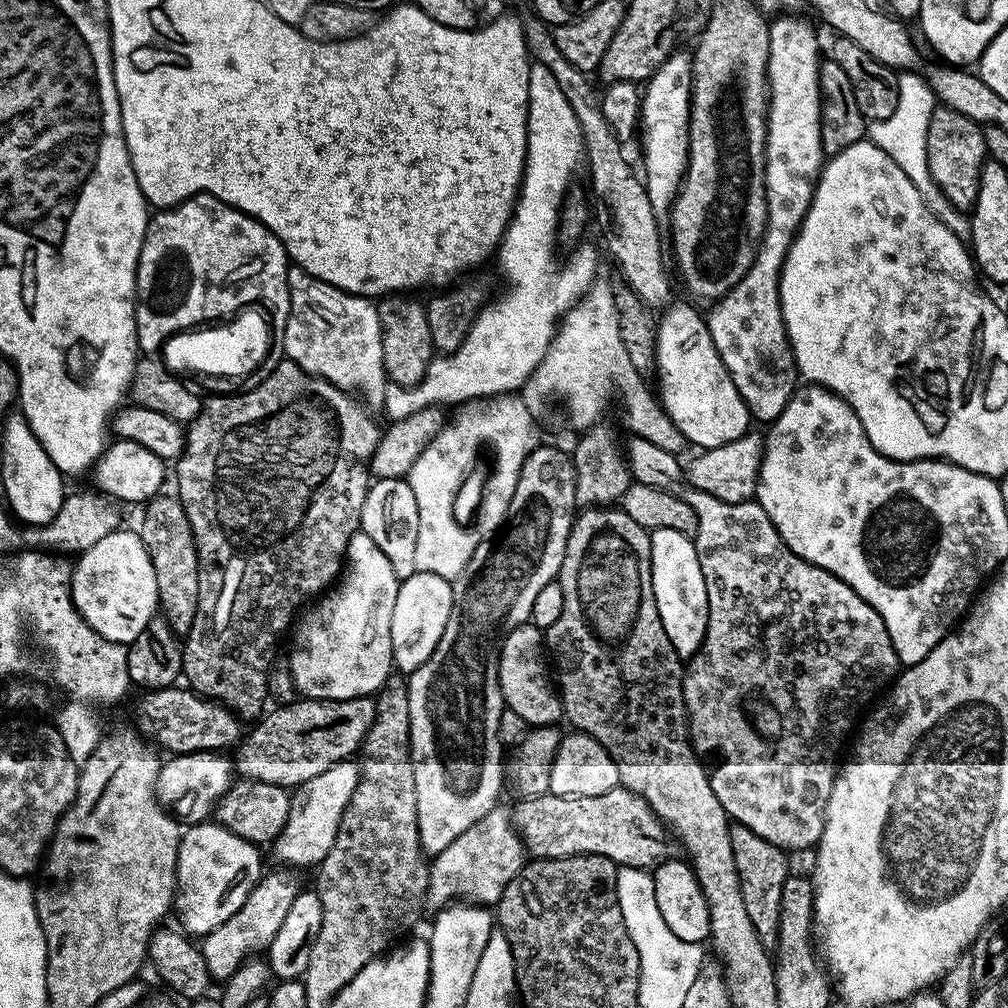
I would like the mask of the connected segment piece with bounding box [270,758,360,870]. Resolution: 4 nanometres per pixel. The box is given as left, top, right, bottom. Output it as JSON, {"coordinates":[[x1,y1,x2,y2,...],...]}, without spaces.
{"coordinates":[[349,758,330,766,330,770,318,774,318,778,310,778,291,793,286,824,270,845,270,851,284,863,281,865,292,870,315,869,324,861,326,854,330,854,330,846,334,846,342,814,359,781,360,765,355,759]]}

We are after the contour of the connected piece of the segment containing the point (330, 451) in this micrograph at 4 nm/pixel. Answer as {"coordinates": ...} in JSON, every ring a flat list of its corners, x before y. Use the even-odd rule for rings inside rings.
{"coordinates":[[281,359,276,369,258,386,240,390,237,396,212,396,209,400,205,399,200,413,187,425,184,454,174,464,174,492,186,510,186,518,190,518,198,550,198,614,194,614,194,622,188,635,182,640,182,676,185,681,188,679,186,684,191,691,207,699,216,700,219,704,225,704,244,722,255,721,265,711,264,699,268,696,268,667,272,664,272,651,275,650,280,635,293,627,294,617,297,615,296,607,303,600,311,601,319,597,337,583,348,554,350,538,360,531,362,502,366,502,370,487,370,472,365,462,371,461,372,451,380,441,382,428,372,421,373,413,359,399,351,400,348,396,351,395,345,389,334,386,320,376,311,376,292,360]]}

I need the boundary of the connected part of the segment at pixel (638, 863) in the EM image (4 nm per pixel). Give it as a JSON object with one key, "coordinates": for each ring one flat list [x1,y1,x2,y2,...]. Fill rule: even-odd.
{"coordinates":[[619,786,606,790,606,794,594,794,593,796,545,794,517,799,515,803,516,808,511,809,512,826,520,835,520,841,524,843,527,855,532,858,549,860,582,854,598,854,610,858,620,868,652,870,656,865,673,859,678,852,677,841,654,814,654,810,650,810,646,798]]}

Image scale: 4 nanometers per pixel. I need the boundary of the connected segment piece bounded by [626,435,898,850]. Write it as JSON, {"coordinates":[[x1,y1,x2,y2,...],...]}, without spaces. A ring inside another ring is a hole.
{"coordinates":[[633,435,629,444,626,444,626,459,632,470,633,481,637,484,645,484,646,486,654,486,658,490,666,490,670,494,674,494,678,498,682,498,682,502,686,502,694,510,696,515,696,534,694,543,696,545,696,553,698,554,698,566,702,566,702,578,706,578,706,594,708,595,708,625,706,626,706,634,704,635,704,645,701,646,700,651,695,656,687,661,686,671,684,673,684,701,686,702,686,710,688,711,688,731,690,733,690,743,696,750,697,756,701,757,708,769,708,781,714,790,714,794,718,794,718,802,722,802,722,806,726,810,726,814,737,824,746,826,750,830,754,830,754,834,758,834,762,838,766,838,766,842,770,842,774,846,785,850,793,850,792,848,808,848,808,850,815,849,820,842,820,835,824,829,824,807,828,804,830,792,836,781,836,773,838,771,838,763,836,759,840,756,840,743,848,736,848,731,852,728,852,723,856,720,856,711,859,710,863,704,868,704,875,698,876,692,880,692,884,687,887,689,893,683,894,677,898,672,898,661,896,658,896,651,892,645,890,634,886,630,886,622,882,622,882,618,872,607,870,607,859,594,850,586,846,586,846,582,842,582,834,574,830,574,826,570,822,570,818,566,814,566,810,562,806,562,798,554,794,554,794,550,790,550,790,546,786,546,786,542,778,534,778,530,774,526,774,522,770,522,770,518,766,514,766,510,762,510,762,506,757,504,755,499,740,501,737,504,730,502,719,501,718,498,711,497,710,494,703,493,702,490,696,489,689,484,685,476,685,465,679,464,677,453,667,452,662,450,659,446,654,446,652,442,648,442,642,437]]}

